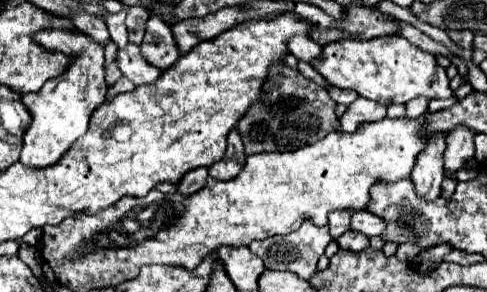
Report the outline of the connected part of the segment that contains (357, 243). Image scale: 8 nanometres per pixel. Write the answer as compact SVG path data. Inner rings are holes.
M348 230L336 242L340 244L342 250L352 250L352 252L360 252L360 250L364 250L364 248L370 246L370 238L364 236L364 234L360 234L360 232L354 232L354 230Z

